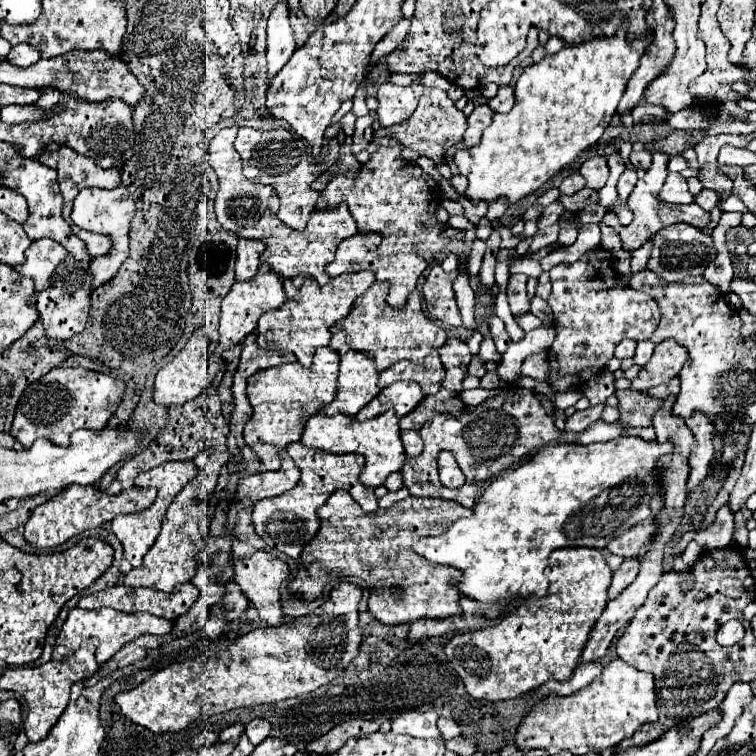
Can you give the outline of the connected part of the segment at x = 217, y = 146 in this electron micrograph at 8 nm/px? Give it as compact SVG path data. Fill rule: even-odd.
M237 127L221 129L209 143L209 163L215 171L219 165L219 191L215 197L215 213L217 221L223 229L235 233L241 239L257 239L265 243L265 251L261 255L261 263L271 265L271 271L279 273L281 277L293 279L297 275L313 275L319 269L325 269L335 257L337 245L357 233L355 219L351 217L347 205L339 205L337 211L315 211L311 213L311 219L305 227L305 231L295 231L281 223L277 215L269 211L267 199L269 199L269 187L265 185L243 185L239 187L241 173L241 157L233 147L237 135ZM265 209L265 211L255 211Z

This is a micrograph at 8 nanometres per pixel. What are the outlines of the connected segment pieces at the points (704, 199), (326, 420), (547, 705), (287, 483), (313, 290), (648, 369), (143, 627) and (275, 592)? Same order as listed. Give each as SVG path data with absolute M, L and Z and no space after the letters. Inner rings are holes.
M703 189L703 191L695 197L695 203L697 203L699 207L703 207L705 211L711 211L711 209L717 205L717 201L719 201L719 195L717 195L715 191L711 191L711 189Z
M393 409L367 421L357 421L355 417L347 417L343 413L337 413L331 417L317 413L307 421L301 443L329 453L363 453L367 465L363 467L361 481L373 489L383 485L391 473L399 471L407 459L401 443L401 429L397 425L397 415Z
M621 659L611 661L605 665L603 673L593 679L587 687L579 689L573 695L559 697L559 695L549 695L545 701L535 703L519 721L517 733L515 733L515 745L521 751L529 749L545 749L549 755L559 753L559 751L571 751L573 755L585 755L589 751L601 753L609 747L619 745L623 739L631 737L641 725L657 721L657 705L655 705L655 679L651 673L639 671L631 665L627 665Z
M285 457L279 471L267 471L242 477L237 485L235 498L243 499L271 498L289 491L299 481L299 467L291 457Z
M359 271L343 274L331 279L325 287L316 283L312 277L306 278L304 284L292 298L279 309L265 313L257 325L257 345L261 349L285 349L291 351L303 367L309 367L313 355L319 347L327 347L331 339L329 327L343 319L351 310L353 301L375 283L373 271Z
M663 341L655 347L653 357L645 363L639 375L631 381L629 389L647 391L655 385L667 383L679 375L685 361L687 361L687 349L683 349L677 341Z
M111 609L99 623L97 639L100 643L95 653L96 661L99 665L103 665L123 645L137 639L139 635L145 635L145 633L167 635L171 633L171 629L173 629L173 621L169 619L155 617L147 612L124 613Z
M257 551L251 557L241 557L241 559L233 559L233 567L235 567L235 577L233 581L241 587L241 591L245 593L245 597L251 601L251 605L259 611L259 617L267 623L267 625L279 625L283 623L283 611L281 611L281 601L279 601L279 587L281 583L287 579L289 575L289 567L285 561L281 561L279 557L265 553L265 551Z

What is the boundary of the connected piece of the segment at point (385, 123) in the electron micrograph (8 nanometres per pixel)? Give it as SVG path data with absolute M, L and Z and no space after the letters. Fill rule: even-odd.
M387 81L379 85L377 117L379 117L381 127L389 127L407 121L411 113L415 111L421 93L423 93L423 85L419 83L399 87Z

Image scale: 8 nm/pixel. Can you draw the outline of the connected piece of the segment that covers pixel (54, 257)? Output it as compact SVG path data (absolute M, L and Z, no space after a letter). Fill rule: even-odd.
M39 239L33 241L33 245L25 251L25 263L17 265L15 271L31 277L35 281L35 291L43 291L47 289L47 285L51 285L53 271L65 255L67 251L63 249L63 245L51 239Z

